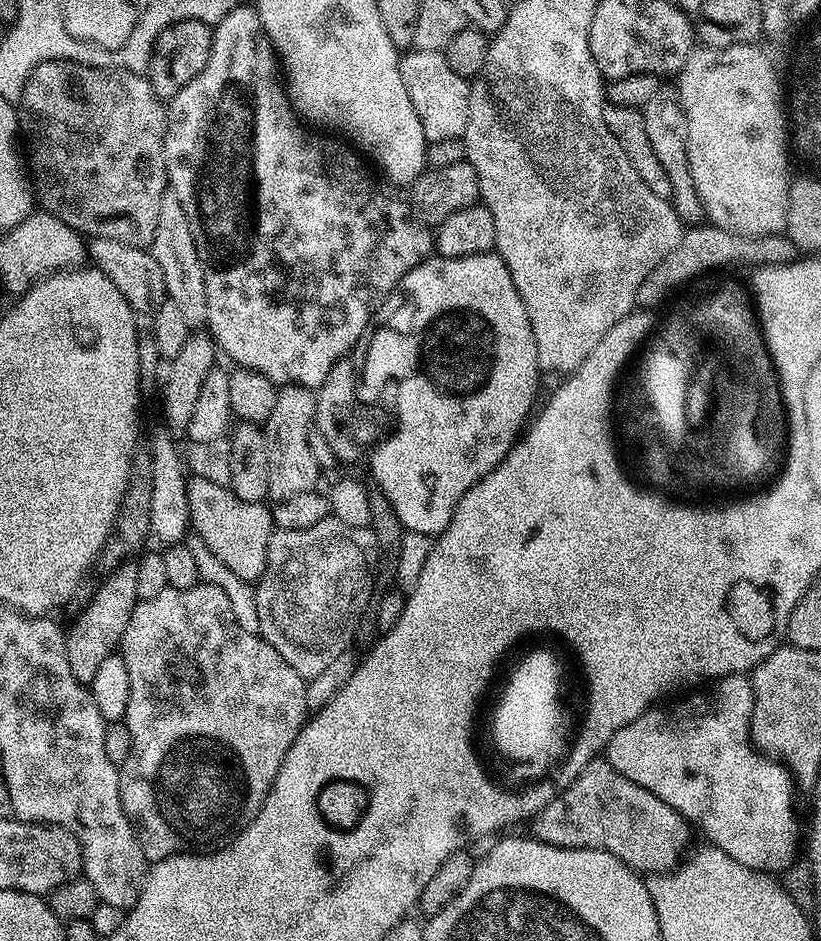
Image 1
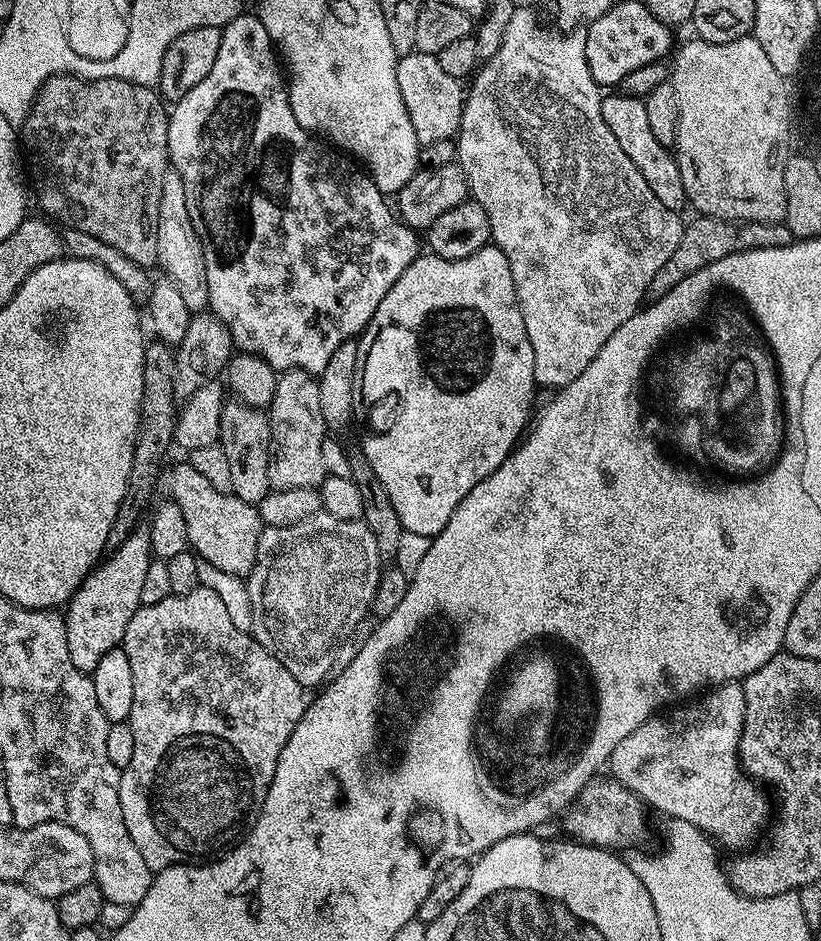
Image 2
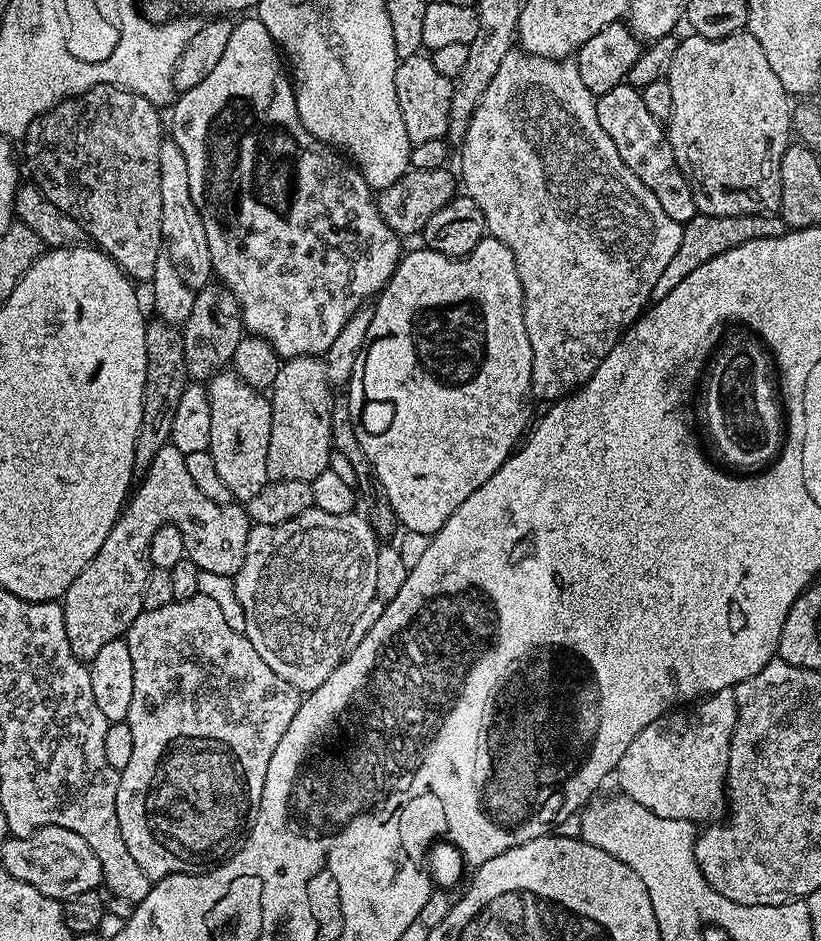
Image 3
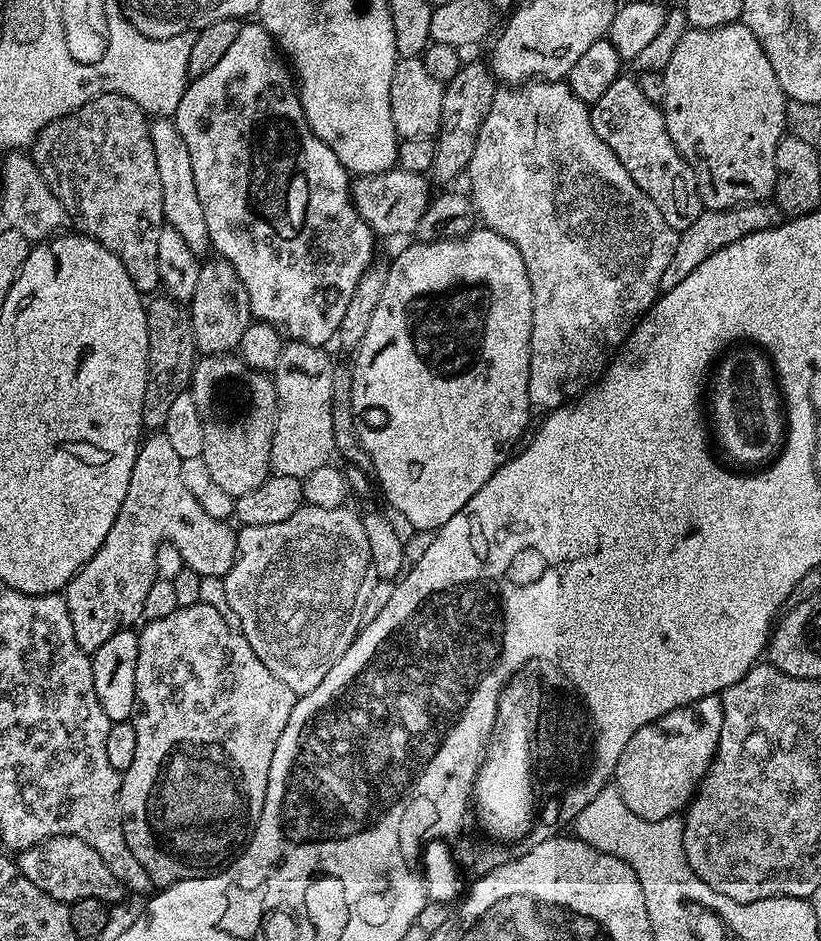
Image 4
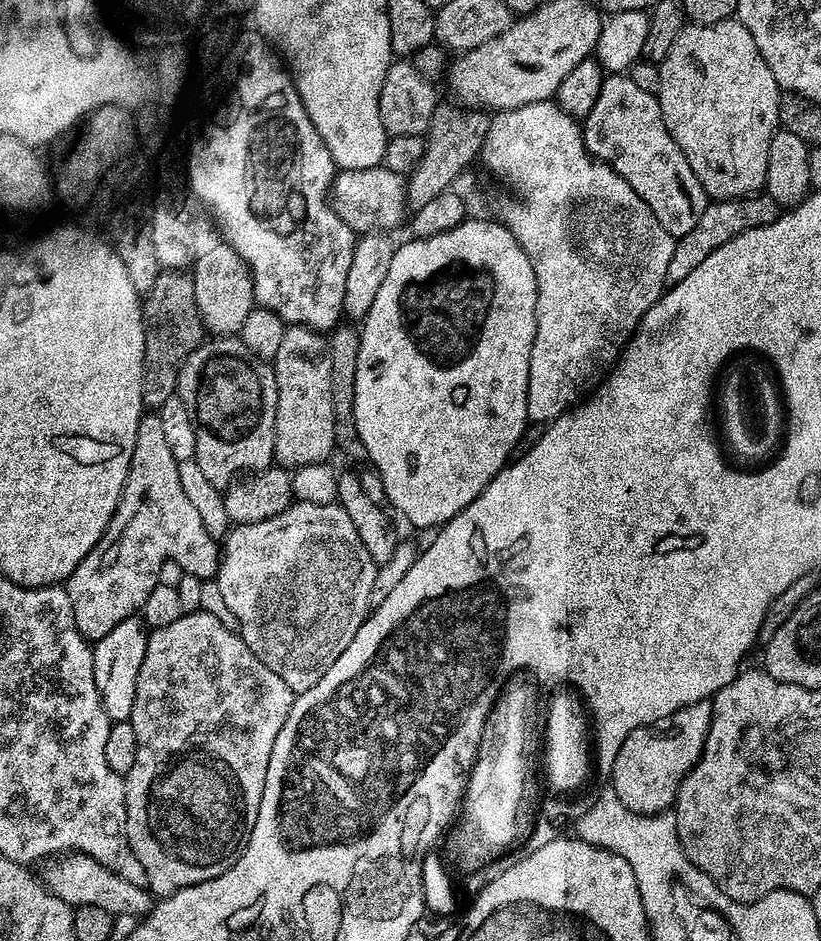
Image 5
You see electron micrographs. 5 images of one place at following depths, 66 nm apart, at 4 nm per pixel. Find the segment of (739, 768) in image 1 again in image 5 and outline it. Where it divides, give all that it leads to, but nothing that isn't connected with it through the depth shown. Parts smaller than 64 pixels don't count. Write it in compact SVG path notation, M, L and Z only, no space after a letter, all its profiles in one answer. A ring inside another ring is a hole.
M699 700L690 706L682 706L682 710L674 710L674 714L665 720L631 732L626 742L622 742L610 773L611 791L616 793L622 806L643 816L655 816L671 809L685 774L702 754L711 721L712 701Z

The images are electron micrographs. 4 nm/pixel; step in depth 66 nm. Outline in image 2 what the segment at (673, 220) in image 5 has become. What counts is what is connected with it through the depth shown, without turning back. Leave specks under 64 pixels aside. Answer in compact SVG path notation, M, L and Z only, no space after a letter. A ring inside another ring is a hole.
M605 95L600 102L602 118L606 121L606 126L610 126L610 134L618 138L618 146L626 150L626 158L634 162L638 174L646 178L646 186L654 190L662 206L666 206L674 213L679 213L680 207L688 204L688 195L686 186L682 186L682 174L675 155L670 151L669 145L658 142L658 138L654 138L654 130L650 130L650 117L646 114L643 99L638 96L615 95Z

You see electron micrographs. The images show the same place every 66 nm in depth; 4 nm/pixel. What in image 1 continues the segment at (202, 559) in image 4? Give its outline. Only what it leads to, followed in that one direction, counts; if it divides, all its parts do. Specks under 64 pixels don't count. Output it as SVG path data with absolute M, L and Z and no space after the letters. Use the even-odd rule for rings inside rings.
M192 476L188 480L188 505L190 506L190 528L193 533L223 562L238 578L255 582L263 572L268 571L268 543L274 531L272 508L267 503L242 502L238 494L232 492L229 486L218 486L218 482L210 482L201 476ZM125 562L103 579L100 589L89 598L88 605L81 610L80 617L73 622L72 629L67 629L64 637L70 674L74 674L78 682L89 686L94 682L94 674L102 666L103 660L113 656L119 649L122 634L126 634L130 614L134 614L138 600L138 570L135 563Z

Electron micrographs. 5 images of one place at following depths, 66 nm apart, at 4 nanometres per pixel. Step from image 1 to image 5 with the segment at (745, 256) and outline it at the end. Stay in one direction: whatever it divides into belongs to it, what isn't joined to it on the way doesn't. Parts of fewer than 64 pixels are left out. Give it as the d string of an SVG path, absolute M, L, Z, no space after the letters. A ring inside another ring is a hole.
M767 194L739 196L736 200L712 200L706 210L702 210L702 218L698 218L698 223L690 229L690 234L677 239L674 255L666 265L665 285L682 282L682 278L691 274L704 259L710 258L710 254L718 250L718 246L726 246L730 238L738 238L738 234L746 234L746 230L754 230L758 226L770 226L770 222L780 217L781 211L782 206Z

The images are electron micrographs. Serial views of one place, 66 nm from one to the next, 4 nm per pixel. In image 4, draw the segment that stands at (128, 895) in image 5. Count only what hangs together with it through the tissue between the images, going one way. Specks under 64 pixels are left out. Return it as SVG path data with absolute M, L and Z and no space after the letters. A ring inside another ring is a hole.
M51 836L49 840L43 840L40 844L30 846L25 852L15 857L16 865L20 872L38 886L50 898L71 902L82 898L98 898L102 903L115 906L123 896L126 896L126 889L118 878L102 862L98 850L86 846L82 838L73 836Z

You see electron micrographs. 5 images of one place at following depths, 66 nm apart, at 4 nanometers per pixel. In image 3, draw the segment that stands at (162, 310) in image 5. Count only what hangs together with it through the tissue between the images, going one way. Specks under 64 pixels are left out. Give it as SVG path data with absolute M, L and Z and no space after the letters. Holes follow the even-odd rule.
M159 318L146 323L146 386L142 390L142 422L138 426L136 439L136 461L133 473L142 474L154 462L154 454L162 450L172 439L174 413L178 411L178 398L190 383L186 370L186 350L183 331L175 324Z

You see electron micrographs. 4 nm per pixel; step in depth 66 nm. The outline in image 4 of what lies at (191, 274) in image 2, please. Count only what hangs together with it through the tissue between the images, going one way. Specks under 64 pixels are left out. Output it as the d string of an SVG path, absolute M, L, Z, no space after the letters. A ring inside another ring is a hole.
M156 118L150 124L150 142L154 146L154 162L158 162L158 178L162 182L164 223L186 238L193 254L207 257L210 245L206 214L202 214L202 202L198 202L198 186L194 186L194 165L190 162L190 150L186 150L186 138L182 138L175 119Z

